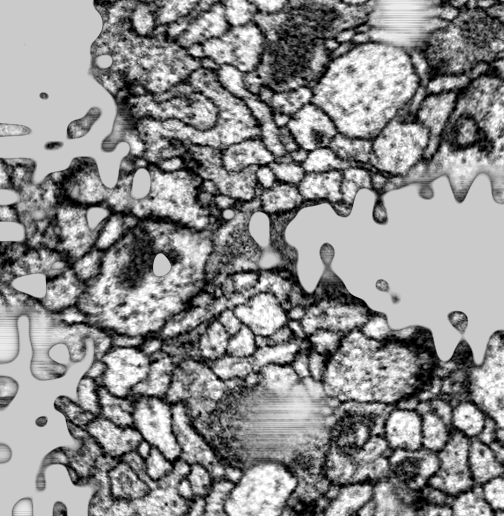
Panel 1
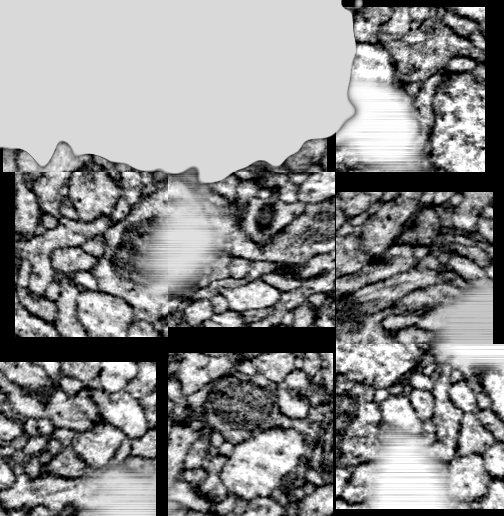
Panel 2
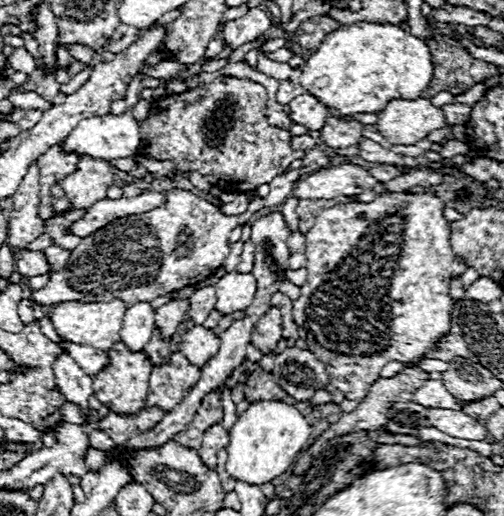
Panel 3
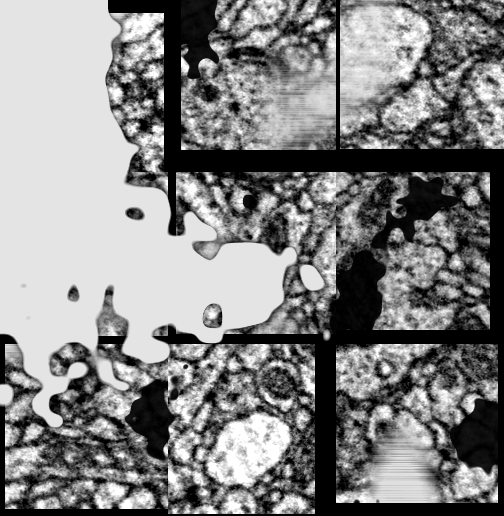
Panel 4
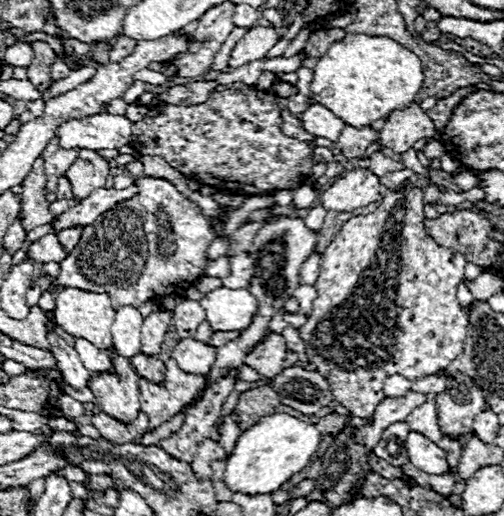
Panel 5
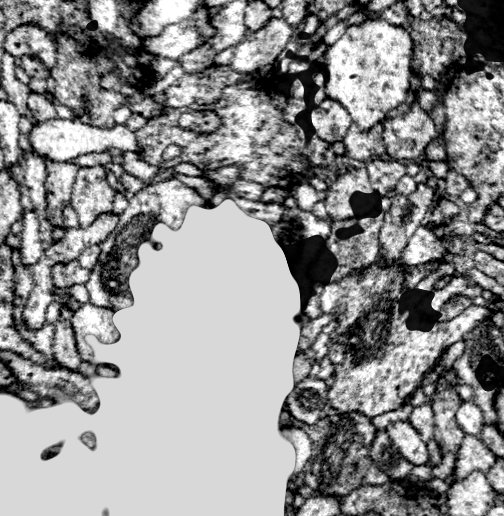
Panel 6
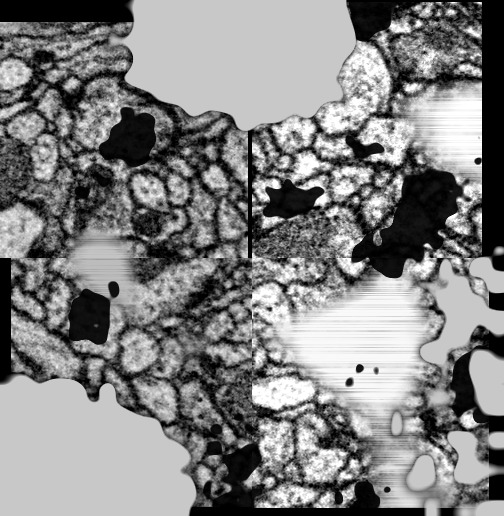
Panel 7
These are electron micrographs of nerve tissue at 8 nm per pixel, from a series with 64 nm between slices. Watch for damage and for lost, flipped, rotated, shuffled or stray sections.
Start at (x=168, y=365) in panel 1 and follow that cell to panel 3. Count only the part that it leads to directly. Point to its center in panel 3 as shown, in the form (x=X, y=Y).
(x=170, y=318)

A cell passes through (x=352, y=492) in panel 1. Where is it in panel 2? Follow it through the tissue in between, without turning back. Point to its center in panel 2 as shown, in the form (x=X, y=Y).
(x=326, y=502)

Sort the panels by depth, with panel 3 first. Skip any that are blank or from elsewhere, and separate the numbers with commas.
3, 5, 4, 6, 2, 7, 1

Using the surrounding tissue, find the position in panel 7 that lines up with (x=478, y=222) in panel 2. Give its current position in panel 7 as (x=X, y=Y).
(x=464, y=220)

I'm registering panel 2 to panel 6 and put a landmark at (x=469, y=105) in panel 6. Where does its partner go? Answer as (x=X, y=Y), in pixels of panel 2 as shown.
(x=458, y=104)

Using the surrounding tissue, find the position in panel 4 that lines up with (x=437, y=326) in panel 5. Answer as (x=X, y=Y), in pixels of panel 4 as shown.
(x=416, y=311)

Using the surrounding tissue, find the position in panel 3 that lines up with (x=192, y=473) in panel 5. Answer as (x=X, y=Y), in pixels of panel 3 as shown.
(x=199, y=464)

